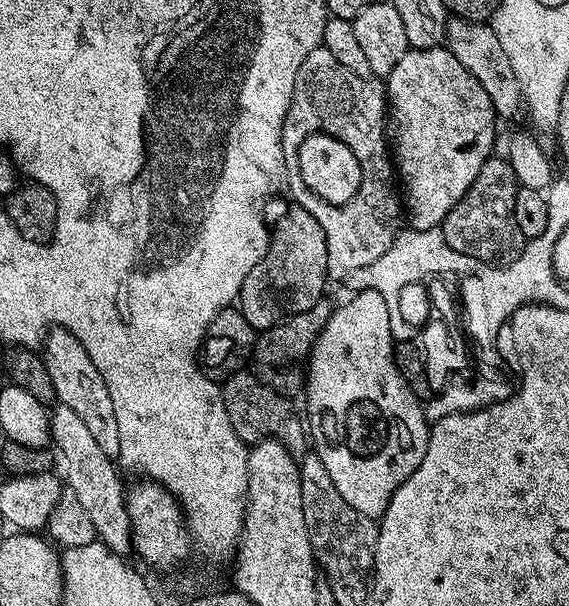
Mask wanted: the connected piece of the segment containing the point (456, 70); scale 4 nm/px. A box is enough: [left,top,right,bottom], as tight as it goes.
[384,45,499,231]

